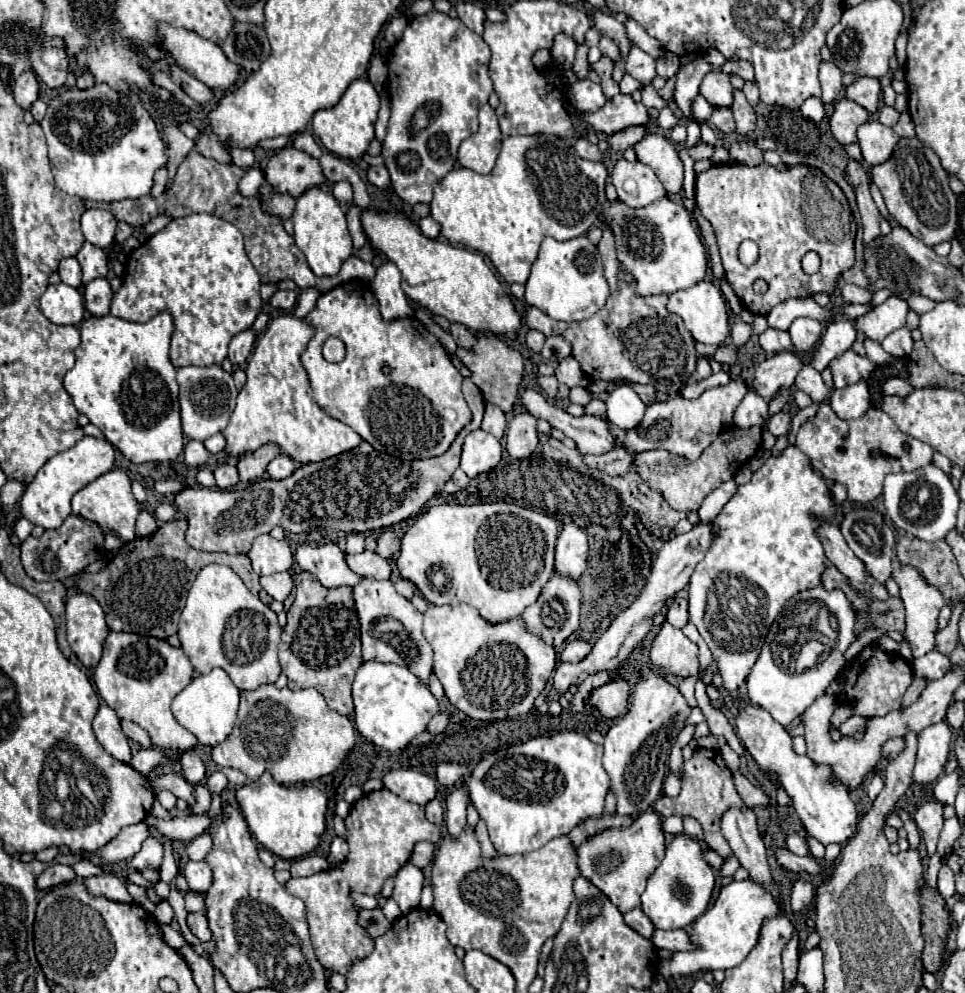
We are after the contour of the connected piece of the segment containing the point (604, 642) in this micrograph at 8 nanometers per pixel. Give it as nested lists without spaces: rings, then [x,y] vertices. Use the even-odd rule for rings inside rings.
[[[697,524],[691,532],[687,534],[679,534],[673,540],[667,540],[663,544],[663,548],[657,554],[657,560],[651,568],[651,576],[647,580],[647,584],[643,586],[643,592],[635,598],[635,602],[625,608],[621,614],[617,614],[617,618],[611,622],[611,626],[603,632],[603,636],[595,642],[591,654],[577,662],[577,664],[569,664],[569,662],[559,662],[559,666],[555,668],[553,680],[555,680],[555,688],[559,694],[567,692],[569,684],[581,684],[587,676],[601,672],[601,670],[615,670],[629,654],[631,650],[653,630],[653,616],[657,616],[657,612],[661,612],[661,608],[665,606],[665,600],[669,600],[669,596],[675,596],[679,590],[683,590],[689,582],[689,576],[693,574],[693,568],[705,558],[707,548],[711,546],[711,524]]]

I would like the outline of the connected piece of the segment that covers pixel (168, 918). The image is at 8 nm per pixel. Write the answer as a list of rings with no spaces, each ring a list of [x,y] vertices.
[[[163,900],[163,902],[157,904],[153,916],[155,916],[157,924],[171,924],[175,920],[175,912],[173,912],[173,908],[171,908],[171,904],[167,900]]]

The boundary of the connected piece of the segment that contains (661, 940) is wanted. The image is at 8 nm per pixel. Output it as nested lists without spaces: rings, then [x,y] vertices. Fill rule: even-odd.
[[[683,928],[677,930],[655,930],[653,940],[651,940],[657,948],[665,948],[665,950],[677,950],[677,952],[687,952],[689,948],[693,948],[693,940],[689,940],[689,932]]]

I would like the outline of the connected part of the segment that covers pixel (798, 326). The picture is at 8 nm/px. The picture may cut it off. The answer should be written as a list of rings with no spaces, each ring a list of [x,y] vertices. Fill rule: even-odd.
[[[797,318],[789,326],[789,334],[795,350],[799,354],[809,354],[815,348],[817,340],[821,338],[821,322],[813,318]]]

